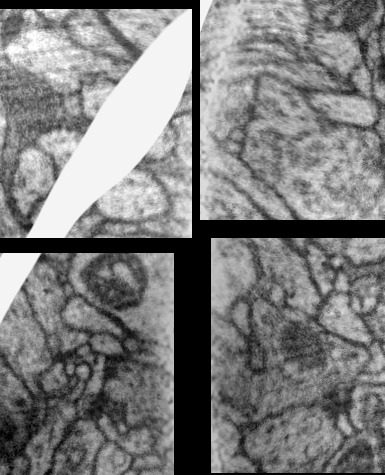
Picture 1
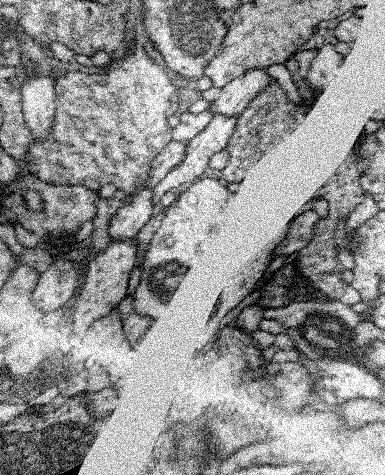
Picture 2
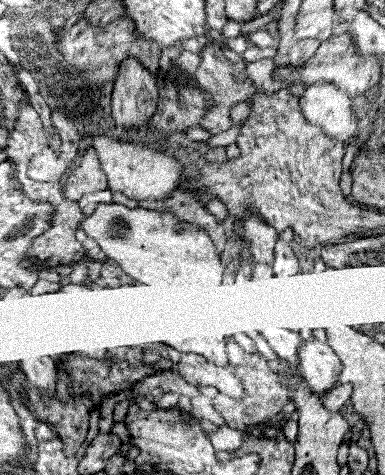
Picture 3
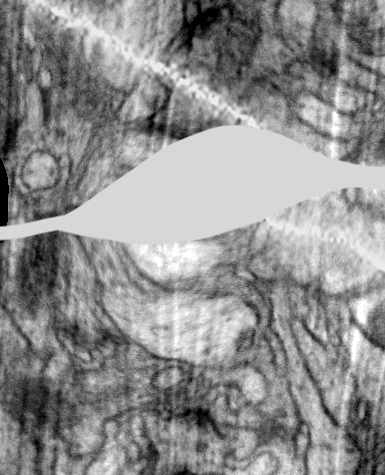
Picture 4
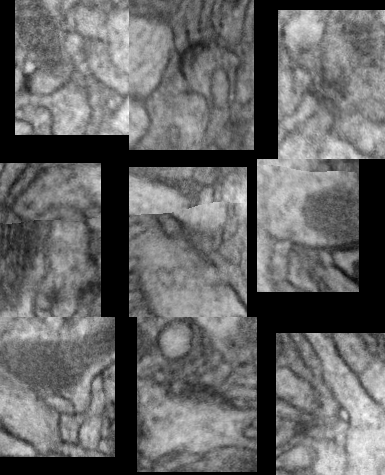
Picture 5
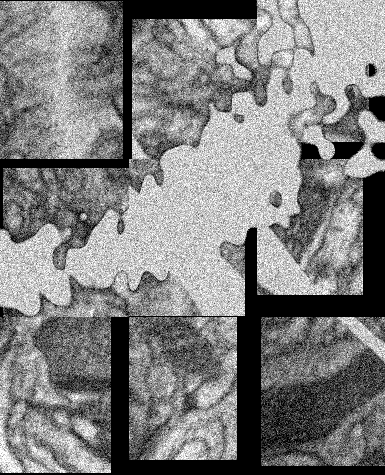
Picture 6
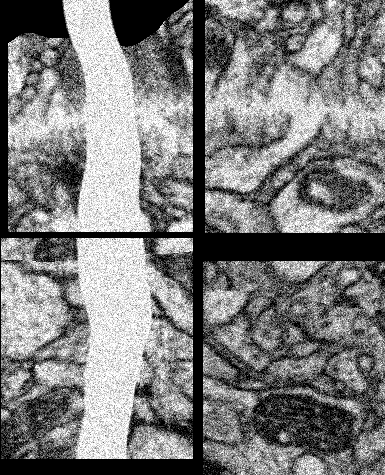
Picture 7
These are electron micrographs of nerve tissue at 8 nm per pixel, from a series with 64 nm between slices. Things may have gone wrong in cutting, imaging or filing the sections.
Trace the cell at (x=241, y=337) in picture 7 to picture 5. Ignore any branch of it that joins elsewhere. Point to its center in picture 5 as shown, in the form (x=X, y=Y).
(x=55, y=189)

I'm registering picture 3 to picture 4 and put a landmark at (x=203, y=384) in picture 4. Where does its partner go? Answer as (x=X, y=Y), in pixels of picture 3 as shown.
(x=185, y=380)

